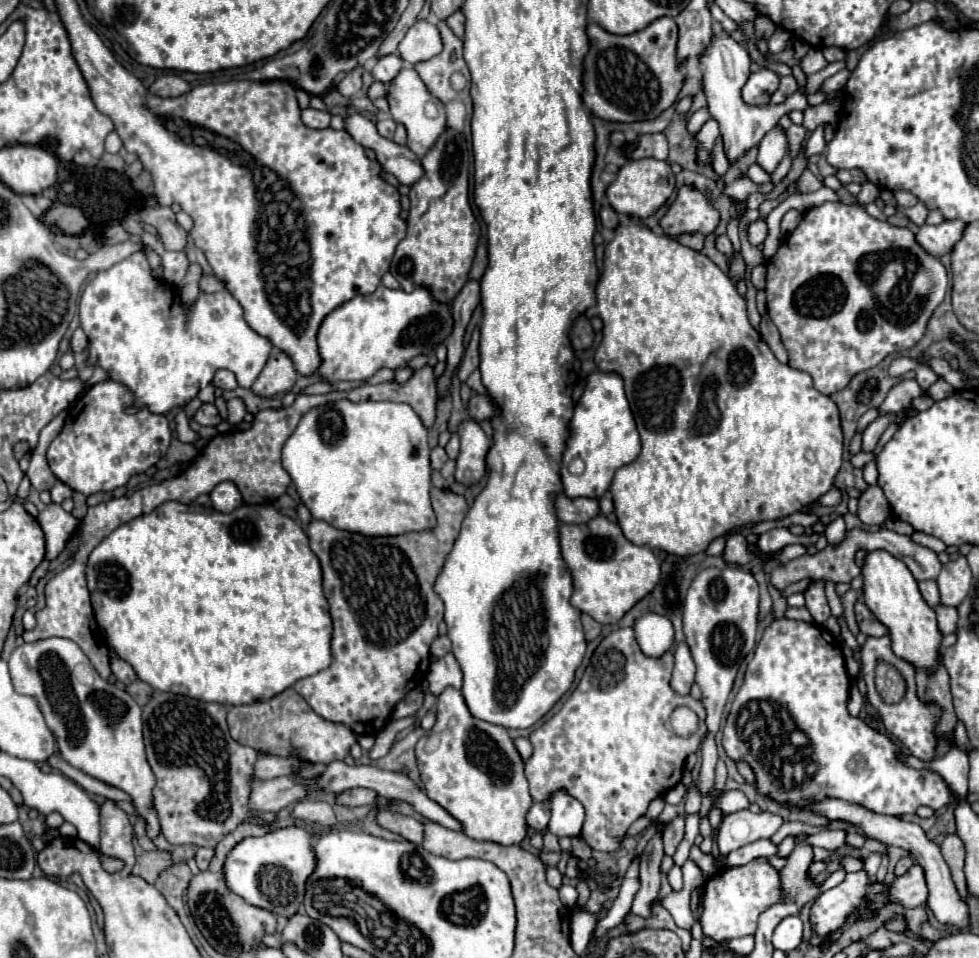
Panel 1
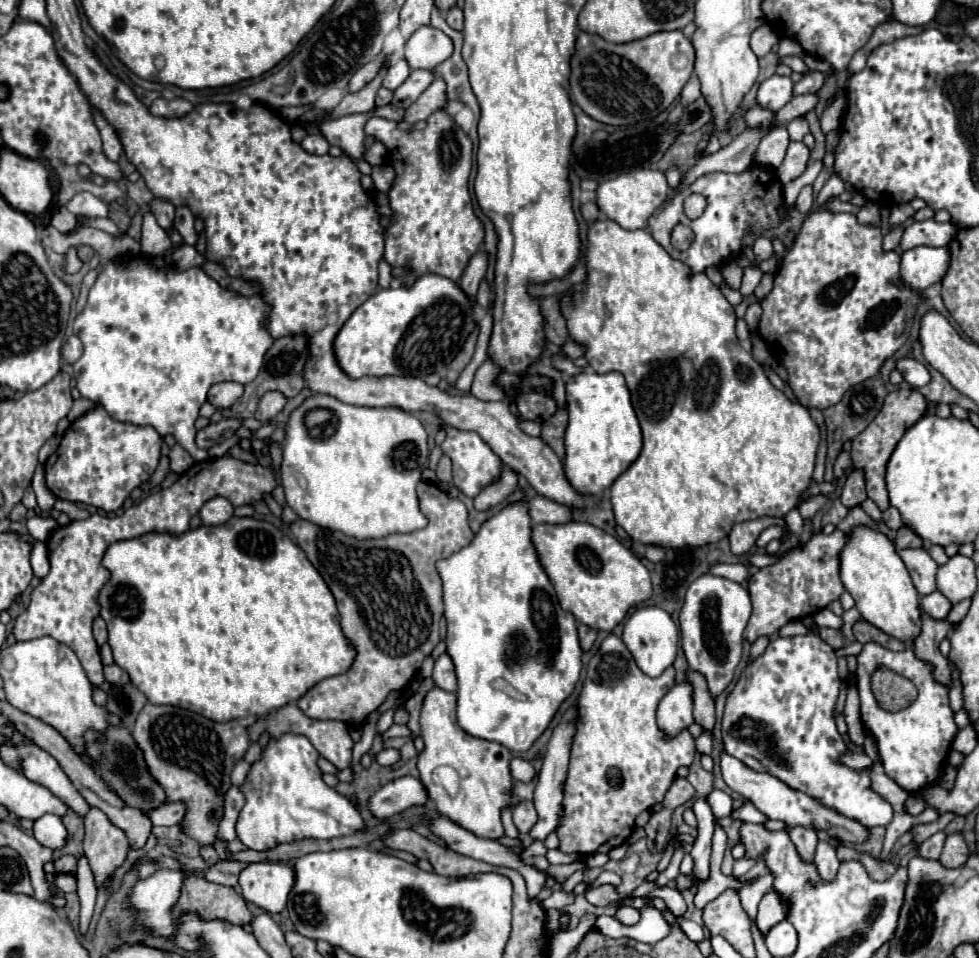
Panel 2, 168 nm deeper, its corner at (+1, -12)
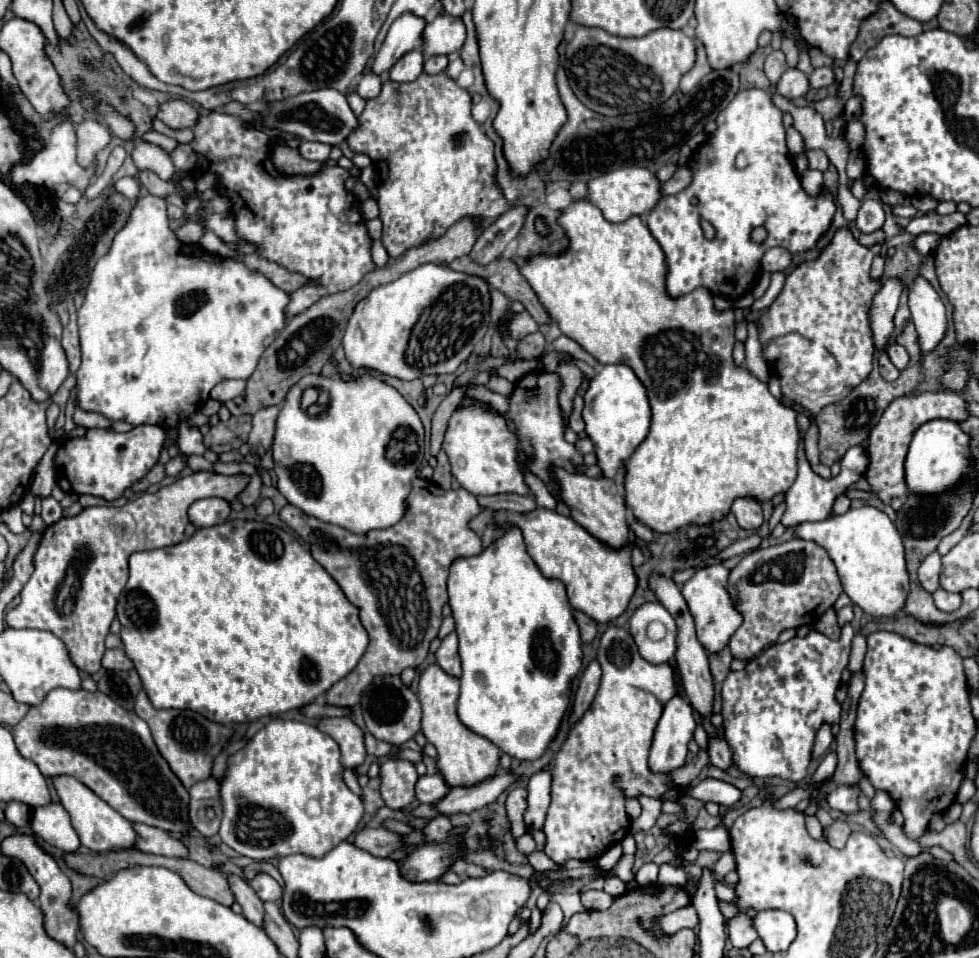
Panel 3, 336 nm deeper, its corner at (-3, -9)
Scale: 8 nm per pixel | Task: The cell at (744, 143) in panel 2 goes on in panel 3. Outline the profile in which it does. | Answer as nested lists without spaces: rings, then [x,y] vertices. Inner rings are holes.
[[[683,165],[677,169],[677,173],[667,183],[663,183],[661,191],[663,191],[663,195],[675,195],[675,193],[683,191],[691,181],[693,181],[693,169],[689,165]]]

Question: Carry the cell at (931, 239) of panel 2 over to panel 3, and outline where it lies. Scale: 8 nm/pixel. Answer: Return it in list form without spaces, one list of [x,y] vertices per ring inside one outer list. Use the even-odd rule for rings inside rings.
[[[921,233],[911,241],[911,247],[921,255],[931,255],[937,249],[941,237],[943,235],[939,235],[939,233]]]

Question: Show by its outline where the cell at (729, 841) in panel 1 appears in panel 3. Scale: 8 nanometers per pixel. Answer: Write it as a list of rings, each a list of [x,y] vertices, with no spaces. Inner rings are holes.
[[[729,849],[729,851],[725,851],[723,855],[721,855],[721,859],[717,861],[717,865],[713,867],[713,873],[717,873],[717,879],[719,881],[723,881],[723,877],[729,873],[729,871],[733,871],[735,869],[735,853]]]

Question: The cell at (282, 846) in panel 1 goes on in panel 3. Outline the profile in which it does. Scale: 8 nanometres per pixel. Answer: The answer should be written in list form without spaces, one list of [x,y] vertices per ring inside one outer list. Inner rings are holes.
[[[267,873],[255,875],[255,879],[251,881],[251,887],[255,889],[261,901],[279,901],[283,895],[283,887]]]

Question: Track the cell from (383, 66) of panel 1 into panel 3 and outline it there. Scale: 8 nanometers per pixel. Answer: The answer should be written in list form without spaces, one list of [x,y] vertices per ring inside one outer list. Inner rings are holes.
[[[419,49],[409,51],[407,55],[403,55],[389,71],[389,79],[395,83],[405,83],[405,81],[415,81],[421,71],[423,71],[423,53]]]

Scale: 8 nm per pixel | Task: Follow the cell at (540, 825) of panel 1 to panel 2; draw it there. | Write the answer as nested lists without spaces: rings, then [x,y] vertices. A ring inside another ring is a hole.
[[[521,800],[515,804],[513,808],[513,822],[517,826],[519,832],[529,832],[533,828],[533,824],[537,822],[537,812],[533,806],[533,800]]]

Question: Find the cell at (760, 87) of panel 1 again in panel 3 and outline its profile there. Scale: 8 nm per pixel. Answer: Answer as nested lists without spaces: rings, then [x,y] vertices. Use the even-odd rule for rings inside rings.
[[[787,69],[779,83],[777,83],[777,95],[781,97],[787,97],[787,99],[797,99],[797,97],[803,97],[809,89],[809,81],[807,81],[807,75],[801,73],[799,69]]]

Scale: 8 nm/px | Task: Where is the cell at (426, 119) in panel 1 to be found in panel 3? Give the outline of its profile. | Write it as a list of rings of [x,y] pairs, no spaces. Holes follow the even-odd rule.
[[[427,57],[423,71],[427,75],[437,75],[437,73],[443,73],[445,67],[447,67],[447,57]]]

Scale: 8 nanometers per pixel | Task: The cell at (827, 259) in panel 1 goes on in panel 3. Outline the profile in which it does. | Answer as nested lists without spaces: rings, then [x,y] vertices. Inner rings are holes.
[[[837,229],[831,243],[815,261],[803,261],[787,275],[779,297],[757,323],[765,359],[777,371],[783,395],[809,409],[813,415],[823,407],[841,401],[841,397],[847,397],[849,391],[871,373],[875,341],[869,311],[873,307],[873,297],[883,285],[881,279],[871,277],[871,263],[873,255],[879,253],[879,247],[881,245],[861,245],[849,229]]]

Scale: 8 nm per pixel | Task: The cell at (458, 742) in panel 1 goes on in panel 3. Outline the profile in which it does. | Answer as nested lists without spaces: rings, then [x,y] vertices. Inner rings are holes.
[[[429,665],[419,677],[419,701],[423,707],[421,731],[429,743],[437,749],[437,769],[449,787],[473,787],[481,781],[495,777],[499,769],[501,749],[489,739],[479,737],[467,729],[457,717],[457,699],[459,699],[459,679],[449,677],[439,665]]]

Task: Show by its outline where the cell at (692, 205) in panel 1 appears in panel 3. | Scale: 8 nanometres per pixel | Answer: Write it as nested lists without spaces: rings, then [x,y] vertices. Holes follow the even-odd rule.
[[[745,89],[753,93],[737,93],[735,99],[721,111],[717,117],[717,131],[693,151],[689,165],[695,171],[693,183],[677,195],[667,195],[657,203],[657,209],[649,213],[647,225],[653,237],[665,251],[667,257],[667,291],[673,297],[685,295],[697,287],[707,287],[715,295],[725,295],[729,299],[737,299],[749,293],[755,285],[755,279],[761,271],[761,255],[771,247],[785,247],[791,253],[801,253],[815,247],[817,239],[827,231],[833,215],[835,215],[835,199],[829,193],[821,193],[819,197],[809,197],[799,181],[795,165],[785,147],[785,129],[783,129],[783,113],[773,103],[771,93],[763,89]],[[759,91],[759,93],[757,93]],[[737,155],[747,157],[747,165],[737,169]],[[697,197],[699,205],[691,205],[691,199]],[[701,219],[707,219],[715,227],[715,239],[707,241],[701,231]],[[755,227],[767,229],[767,239],[763,243],[751,241],[751,231]]]

